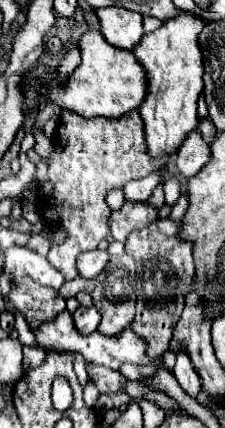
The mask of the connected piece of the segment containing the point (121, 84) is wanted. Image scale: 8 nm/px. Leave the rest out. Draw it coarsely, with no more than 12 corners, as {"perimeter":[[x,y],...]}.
{"perimeter":[[101,33],[77,41],[81,65],[59,87],[47,65],[25,87],[25,117],[47,97],[85,119],[121,117],[147,93],[143,65]]}

